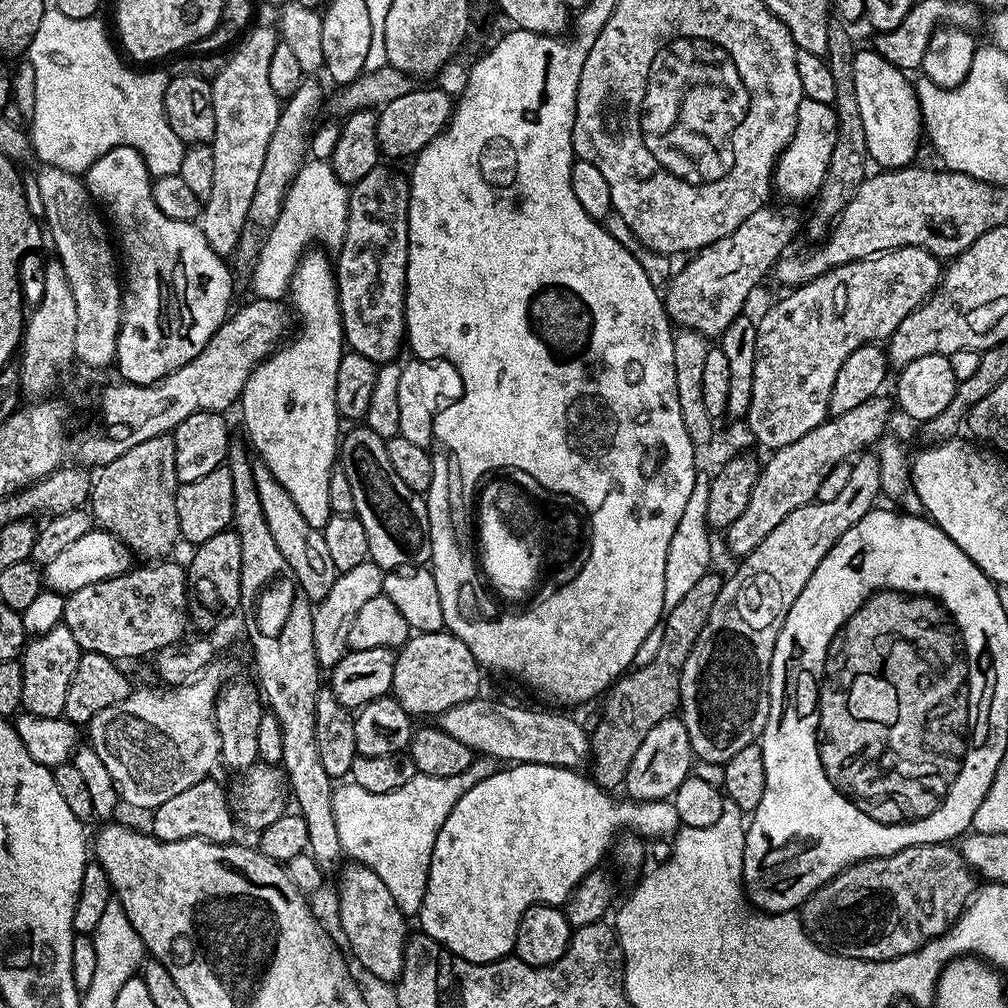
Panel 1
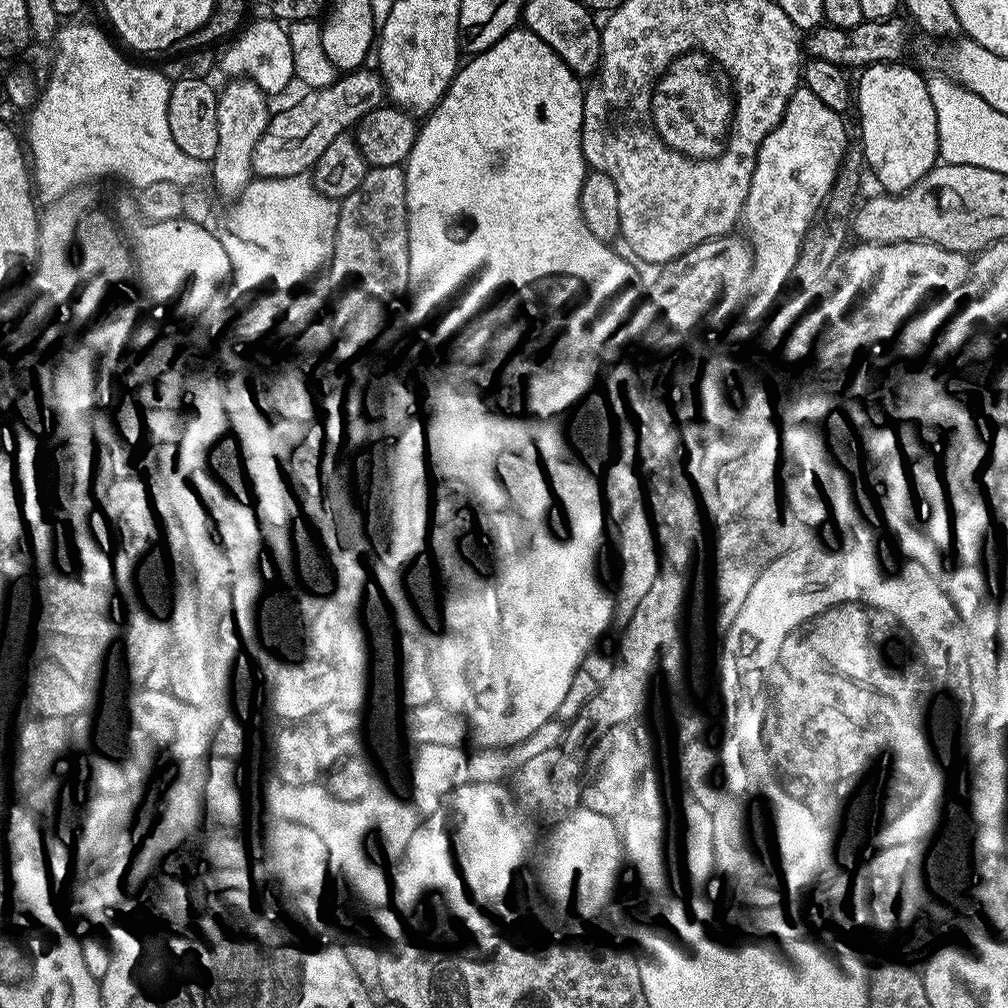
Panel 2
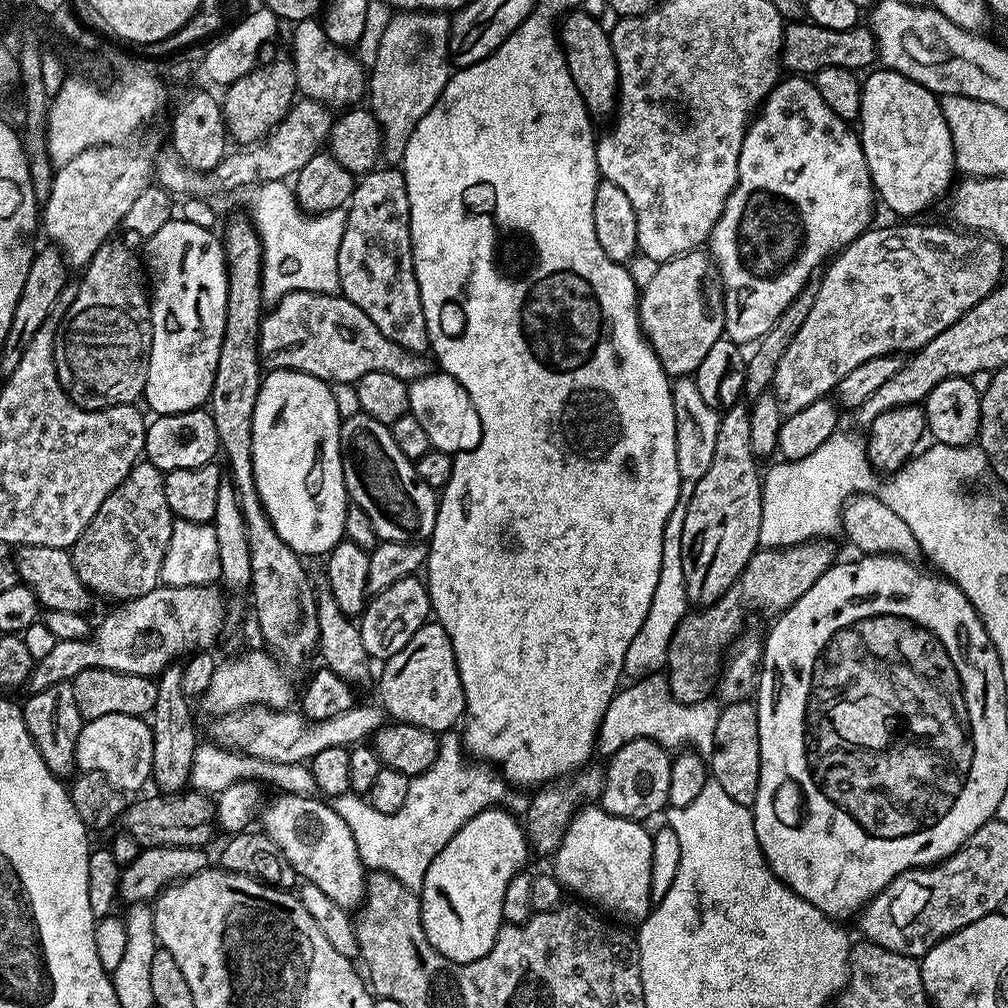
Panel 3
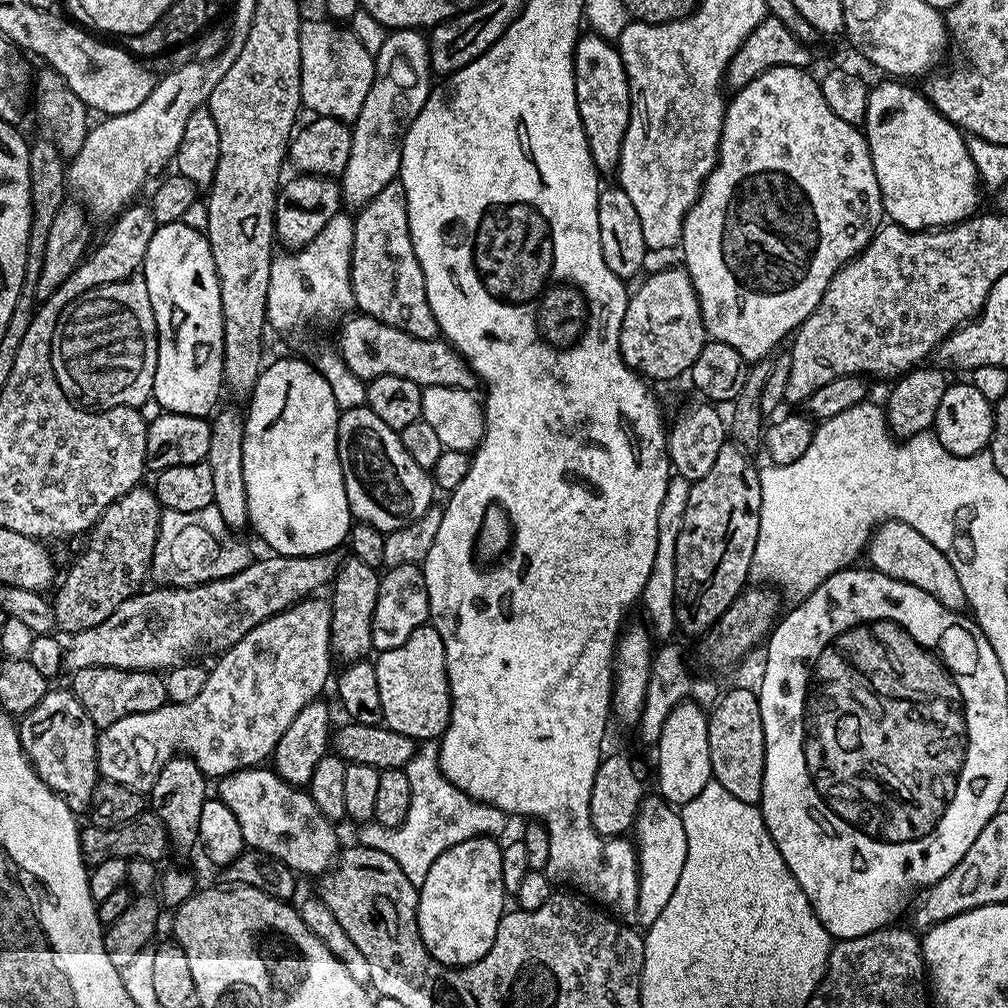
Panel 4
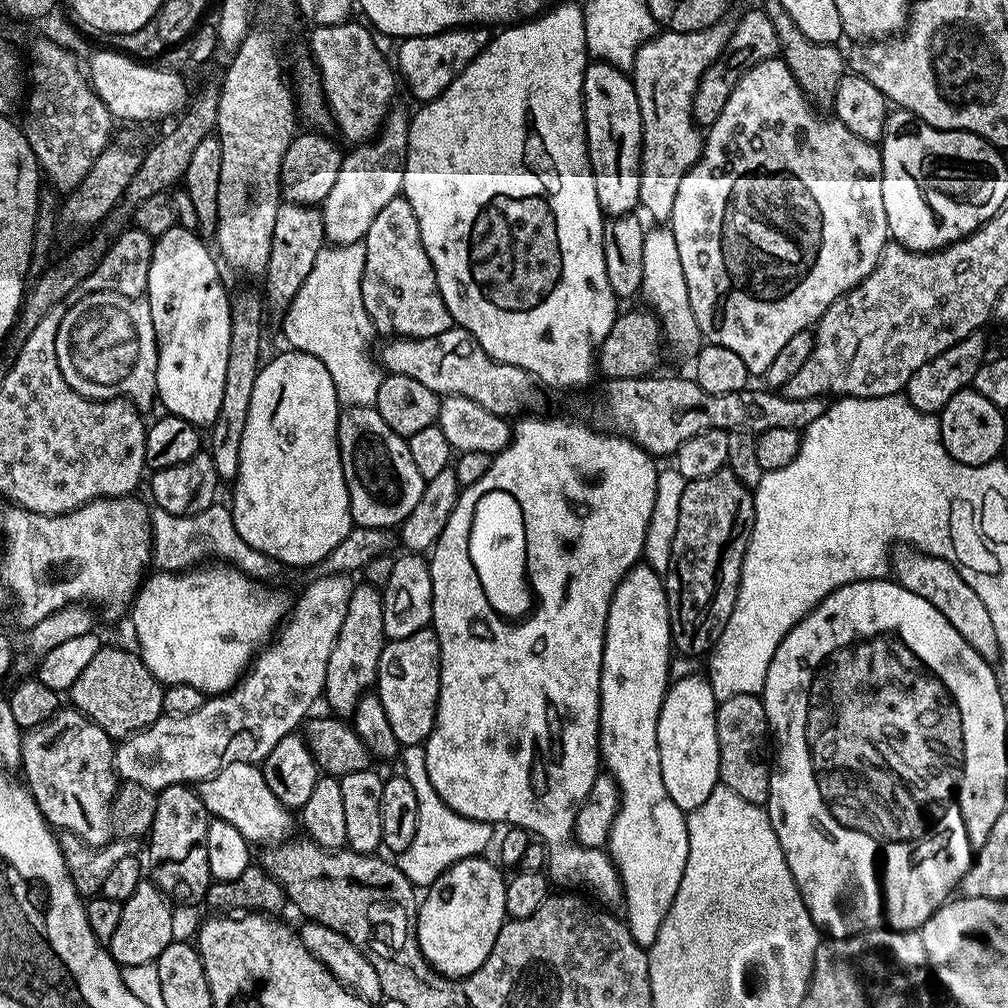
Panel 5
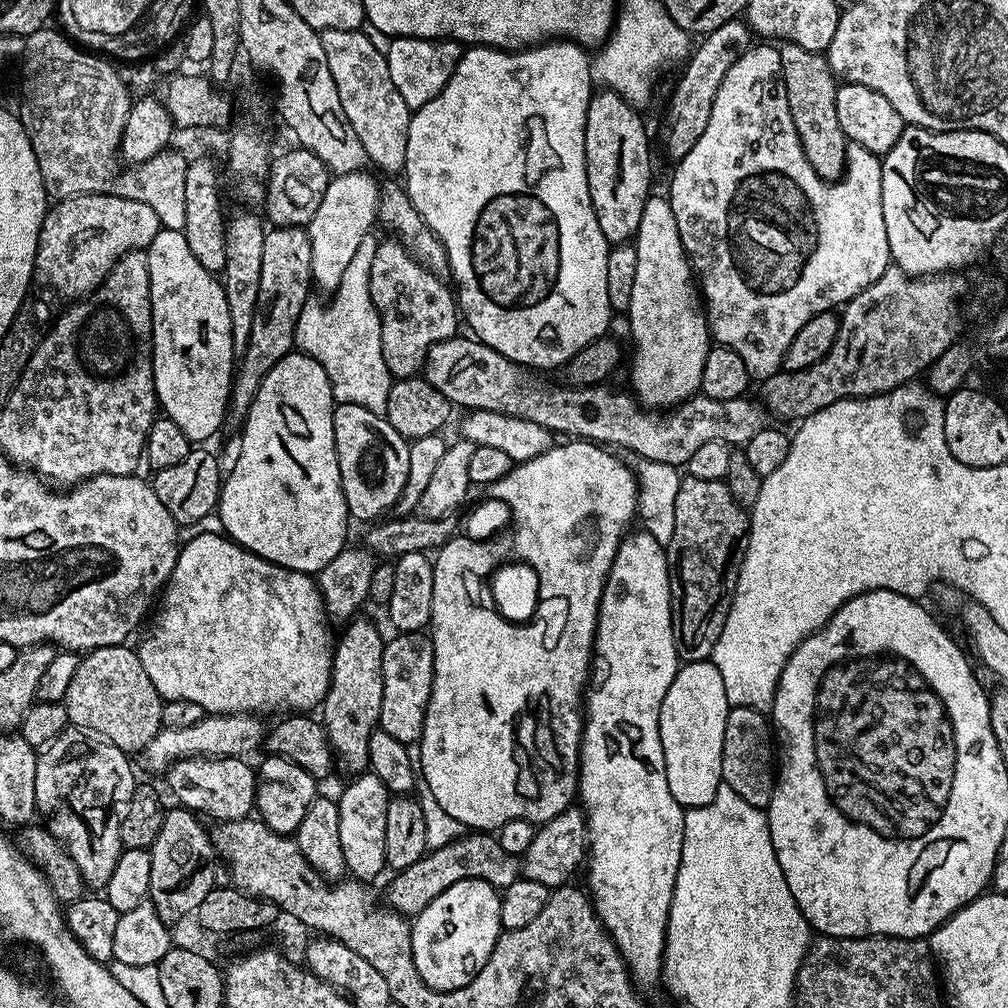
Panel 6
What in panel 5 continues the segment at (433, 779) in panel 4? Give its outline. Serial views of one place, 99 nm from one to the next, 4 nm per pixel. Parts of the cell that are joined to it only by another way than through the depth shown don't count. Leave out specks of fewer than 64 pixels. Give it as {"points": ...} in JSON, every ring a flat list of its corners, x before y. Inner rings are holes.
{"points":[[405,745,401,749,401,762,404,766,402,774,414,787,414,794,417,795,418,825,413,841,404,852,399,853,396,864,415,887,427,888,452,864,466,857,483,855,492,838,495,839,496,830,491,824,458,814,438,798,438,792,434,790,429,774,426,773,423,745]]}

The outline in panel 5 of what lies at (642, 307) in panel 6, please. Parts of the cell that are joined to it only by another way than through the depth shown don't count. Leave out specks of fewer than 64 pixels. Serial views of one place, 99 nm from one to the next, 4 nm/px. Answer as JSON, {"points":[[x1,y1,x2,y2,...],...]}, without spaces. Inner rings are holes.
{"points":[[652,226,644,233,642,246,642,286,639,295,649,309,660,318,663,339,676,352,688,358,695,357,702,347,702,337,694,310,690,306,690,294,686,290,686,274,682,274,682,262,678,259,678,242,674,242,671,227]]}

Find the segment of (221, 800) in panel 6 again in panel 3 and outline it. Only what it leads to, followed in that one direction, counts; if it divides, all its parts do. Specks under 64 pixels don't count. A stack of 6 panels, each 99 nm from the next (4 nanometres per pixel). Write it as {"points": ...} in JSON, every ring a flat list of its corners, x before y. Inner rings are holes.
{"points":[[286,792,276,797,277,800,263,805,262,830,286,857,293,873,301,881,318,886,318,890,334,898,338,906,346,910,359,909,364,898,366,869,359,858,350,827,335,812,331,803,315,795,299,796]]}

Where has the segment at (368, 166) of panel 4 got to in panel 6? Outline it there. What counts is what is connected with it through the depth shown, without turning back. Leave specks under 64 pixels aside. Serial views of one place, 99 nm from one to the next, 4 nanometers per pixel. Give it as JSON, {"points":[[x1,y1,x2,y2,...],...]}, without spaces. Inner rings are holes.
{"points":[[367,171,351,172,341,176,332,176,326,186,326,194,322,194,322,202,314,213,314,218,306,225,310,238,310,258,312,259,312,283,325,294,336,291,342,282,342,274,346,274,346,266,350,266,350,258,354,258,354,250,362,243,362,238,373,231,372,223,377,223,376,207,380,204,380,184]]}

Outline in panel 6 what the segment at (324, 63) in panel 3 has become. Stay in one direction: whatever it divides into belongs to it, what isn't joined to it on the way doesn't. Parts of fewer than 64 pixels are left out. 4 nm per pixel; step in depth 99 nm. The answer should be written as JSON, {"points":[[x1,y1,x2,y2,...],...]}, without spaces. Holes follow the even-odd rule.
{"points":[[323,30,320,41,322,50,326,50,326,66,330,66,334,86,338,86,342,110,346,110,350,126,354,126,354,134,366,146,369,161,384,172,403,173,413,109,402,102,402,94,390,79,387,55,378,51,364,30]]}

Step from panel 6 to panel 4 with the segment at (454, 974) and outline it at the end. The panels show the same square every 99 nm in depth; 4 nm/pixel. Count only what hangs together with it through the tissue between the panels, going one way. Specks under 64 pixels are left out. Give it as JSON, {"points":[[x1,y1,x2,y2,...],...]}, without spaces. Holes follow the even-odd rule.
{"points":[[491,835,472,837,468,841,459,842,437,858,426,874,426,880,418,887,416,925,420,931,420,941,439,964,454,968,477,964,492,948,500,917,506,911,500,849,501,845]]}

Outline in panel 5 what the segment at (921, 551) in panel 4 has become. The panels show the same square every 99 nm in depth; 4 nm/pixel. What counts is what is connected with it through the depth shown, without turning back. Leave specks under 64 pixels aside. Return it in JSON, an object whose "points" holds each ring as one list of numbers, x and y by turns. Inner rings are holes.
{"points":[[919,550,898,552,894,556,894,576,898,583,906,590,926,598,926,602,930,602,930,606,934,606,934,610,938,610,938,614,942,614,942,618,946,618,946,622,950,622,950,626,954,626,954,630,958,630,958,634,962,634,962,638,966,638,966,642,970,642,970,646,982,654,982,658,995,661,1000,654,1000,643,998,634,994,634,994,622,990,622,990,610,986,610,982,598,974,594,973,588,966,586,955,566,937,556,925,556]]}

